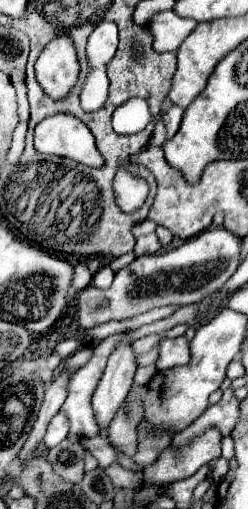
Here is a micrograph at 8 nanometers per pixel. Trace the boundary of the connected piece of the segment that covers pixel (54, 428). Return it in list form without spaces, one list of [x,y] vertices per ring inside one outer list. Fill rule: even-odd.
[[[59,412],[57,416],[53,416],[53,420],[49,422],[49,428],[47,428],[47,434],[45,434],[45,444],[47,448],[53,448],[57,446],[59,442],[63,442],[67,438],[67,432],[69,432],[69,420],[63,412]]]

